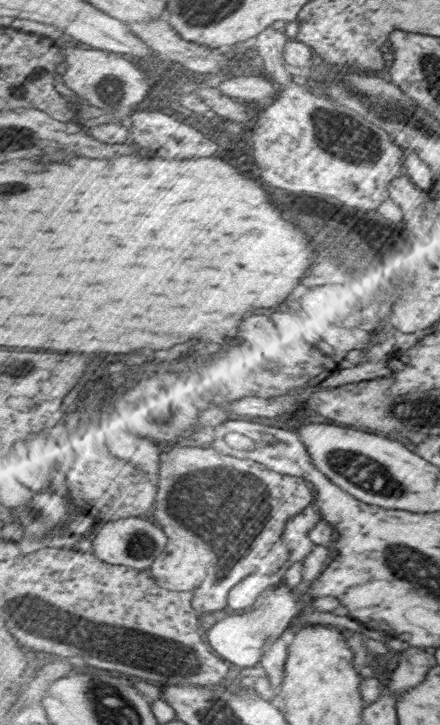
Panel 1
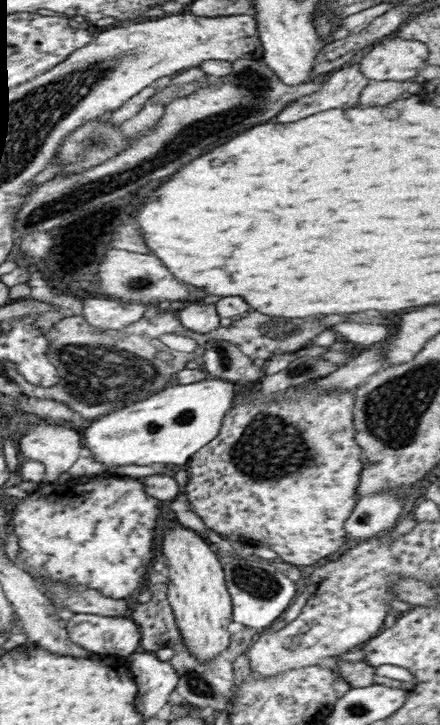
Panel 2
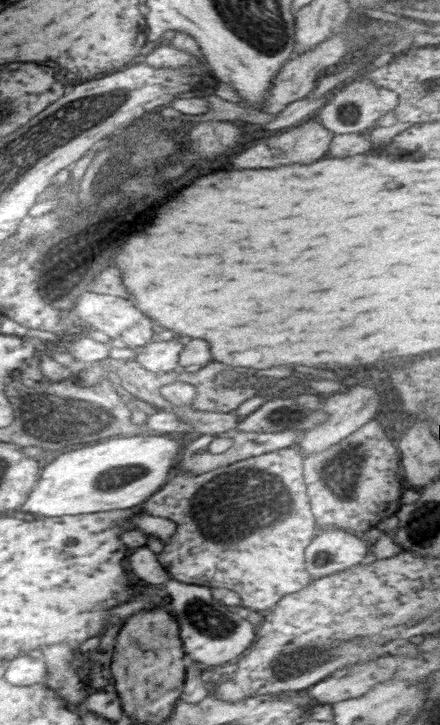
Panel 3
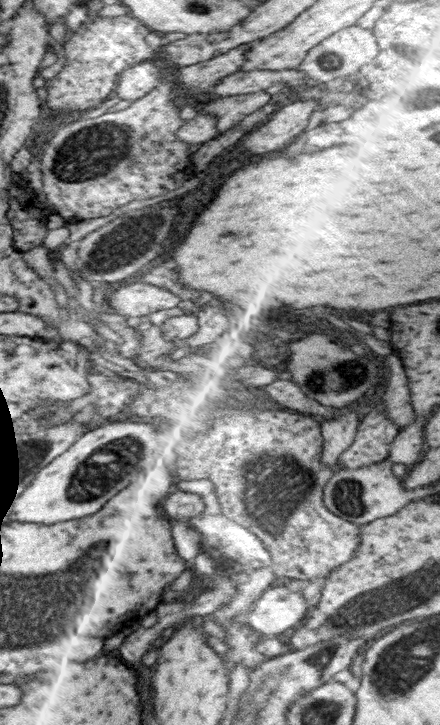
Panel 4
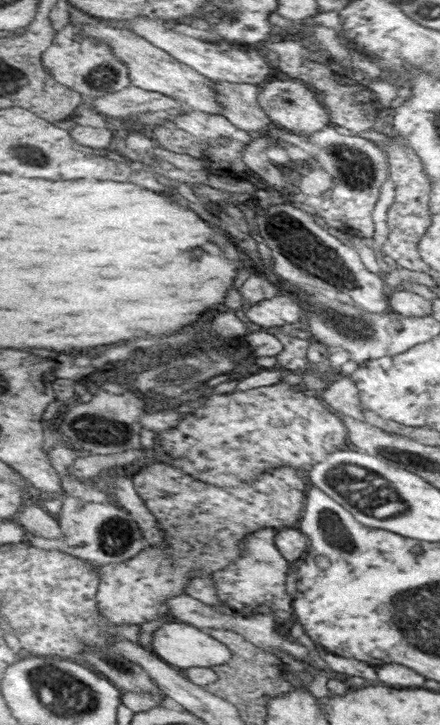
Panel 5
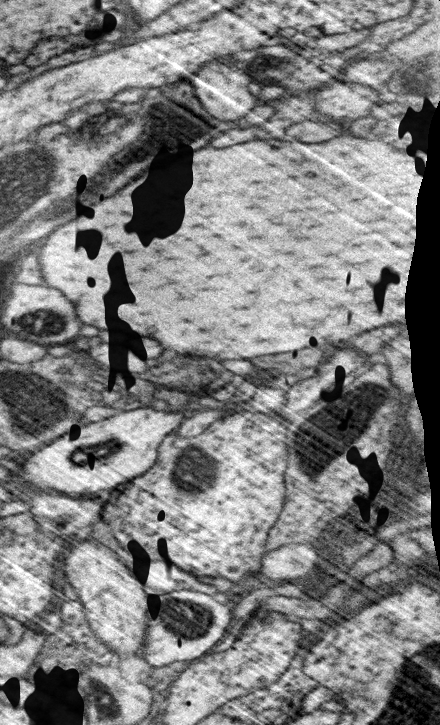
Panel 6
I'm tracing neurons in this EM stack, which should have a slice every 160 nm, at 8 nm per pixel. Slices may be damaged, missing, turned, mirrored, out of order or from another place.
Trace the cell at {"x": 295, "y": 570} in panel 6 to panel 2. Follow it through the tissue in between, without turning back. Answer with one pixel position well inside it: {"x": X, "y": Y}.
{"x": 374, "y": 515}

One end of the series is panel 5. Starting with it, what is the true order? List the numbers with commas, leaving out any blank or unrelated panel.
5, 4, 1, 3, 2, 6

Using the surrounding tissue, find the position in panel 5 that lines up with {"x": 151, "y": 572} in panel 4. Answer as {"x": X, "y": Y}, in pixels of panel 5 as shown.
{"x": 326, "y": 610}

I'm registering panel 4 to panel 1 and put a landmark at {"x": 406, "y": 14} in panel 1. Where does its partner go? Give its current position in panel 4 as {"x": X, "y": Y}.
{"x": 14, "y": 39}

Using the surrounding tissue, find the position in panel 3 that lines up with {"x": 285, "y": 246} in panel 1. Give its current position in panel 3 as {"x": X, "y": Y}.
{"x": 171, "y": 264}

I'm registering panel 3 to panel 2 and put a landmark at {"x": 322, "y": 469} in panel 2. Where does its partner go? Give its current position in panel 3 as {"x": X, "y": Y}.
{"x": 280, "y": 515}

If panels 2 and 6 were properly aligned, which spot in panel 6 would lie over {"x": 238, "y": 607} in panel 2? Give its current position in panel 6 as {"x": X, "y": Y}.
{"x": 167, "y": 640}

